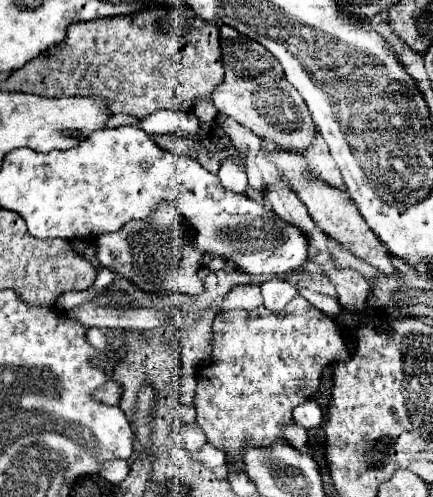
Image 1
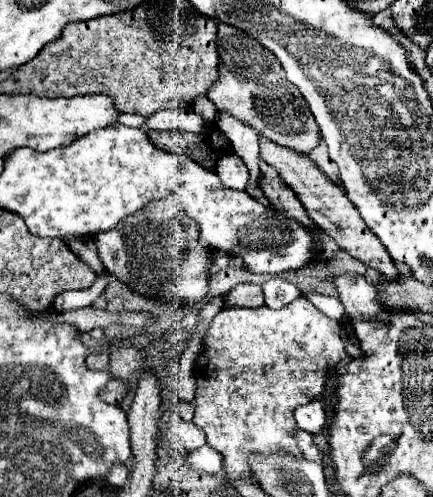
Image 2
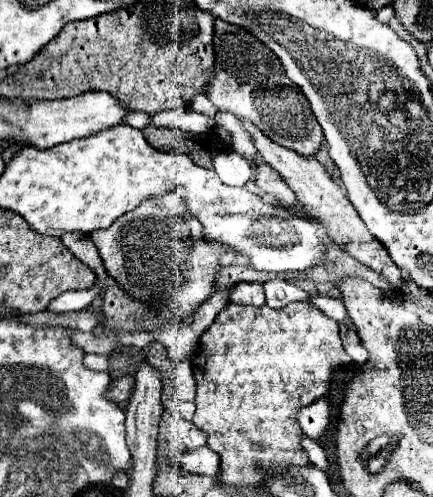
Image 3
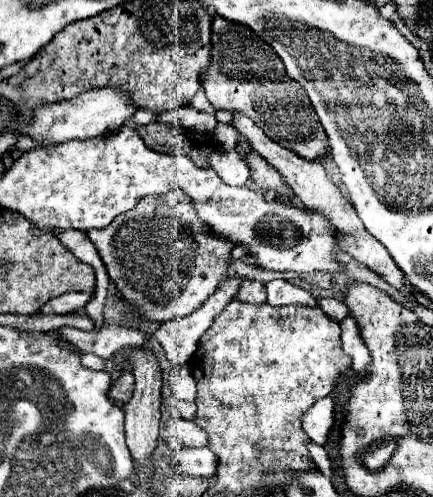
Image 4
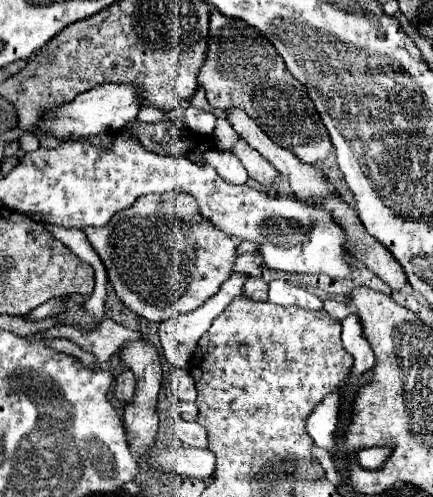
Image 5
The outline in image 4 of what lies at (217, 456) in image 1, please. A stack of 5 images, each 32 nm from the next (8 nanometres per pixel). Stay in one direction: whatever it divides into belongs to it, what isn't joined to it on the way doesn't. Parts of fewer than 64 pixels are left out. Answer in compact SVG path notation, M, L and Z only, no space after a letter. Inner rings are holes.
M184 448L182 452L172 452L178 462L178 470L190 476L214 476L218 468L218 458L210 448Z

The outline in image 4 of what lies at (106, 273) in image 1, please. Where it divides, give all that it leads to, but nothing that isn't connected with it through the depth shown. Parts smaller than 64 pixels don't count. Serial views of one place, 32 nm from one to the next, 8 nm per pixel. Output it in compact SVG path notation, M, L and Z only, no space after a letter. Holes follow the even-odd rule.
M94 290L92 292L68 292L68 294L62 294L60 298L52 298L40 312L48 312L48 314L52 314L52 312L56 312L56 314L80 312L92 300L92 296L94 296Z

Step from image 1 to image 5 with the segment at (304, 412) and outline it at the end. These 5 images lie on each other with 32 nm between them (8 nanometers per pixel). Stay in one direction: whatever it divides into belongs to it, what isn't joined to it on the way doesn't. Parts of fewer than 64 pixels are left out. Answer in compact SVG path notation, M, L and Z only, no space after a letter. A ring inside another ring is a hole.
M340 390L328 394L306 418L306 432L314 440L316 446L326 448L330 454L336 454L336 428L340 418Z

